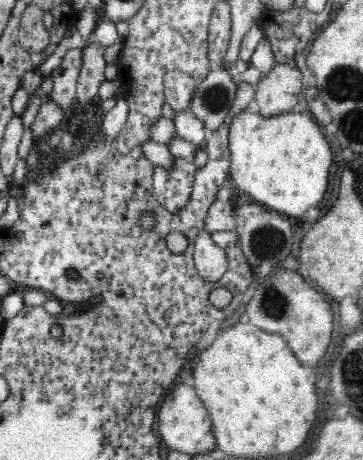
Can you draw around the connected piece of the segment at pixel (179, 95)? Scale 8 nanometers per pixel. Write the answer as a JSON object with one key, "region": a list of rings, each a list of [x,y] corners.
{"region":[[[168,71],[163,76],[163,95],[172,109],[189,110],[189,100],[193,95],[196,81],[186,72]]]}

